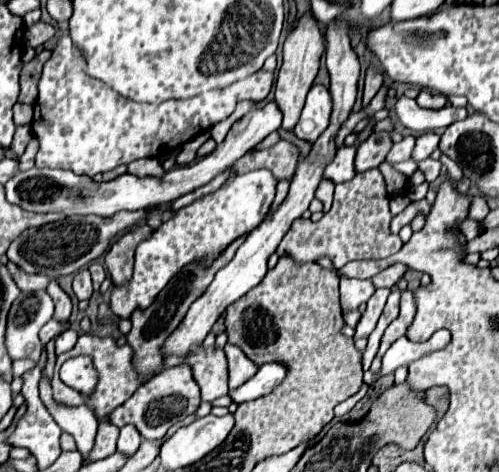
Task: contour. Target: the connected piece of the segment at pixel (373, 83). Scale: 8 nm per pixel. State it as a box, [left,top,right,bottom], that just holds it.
[364,67,382,105]

